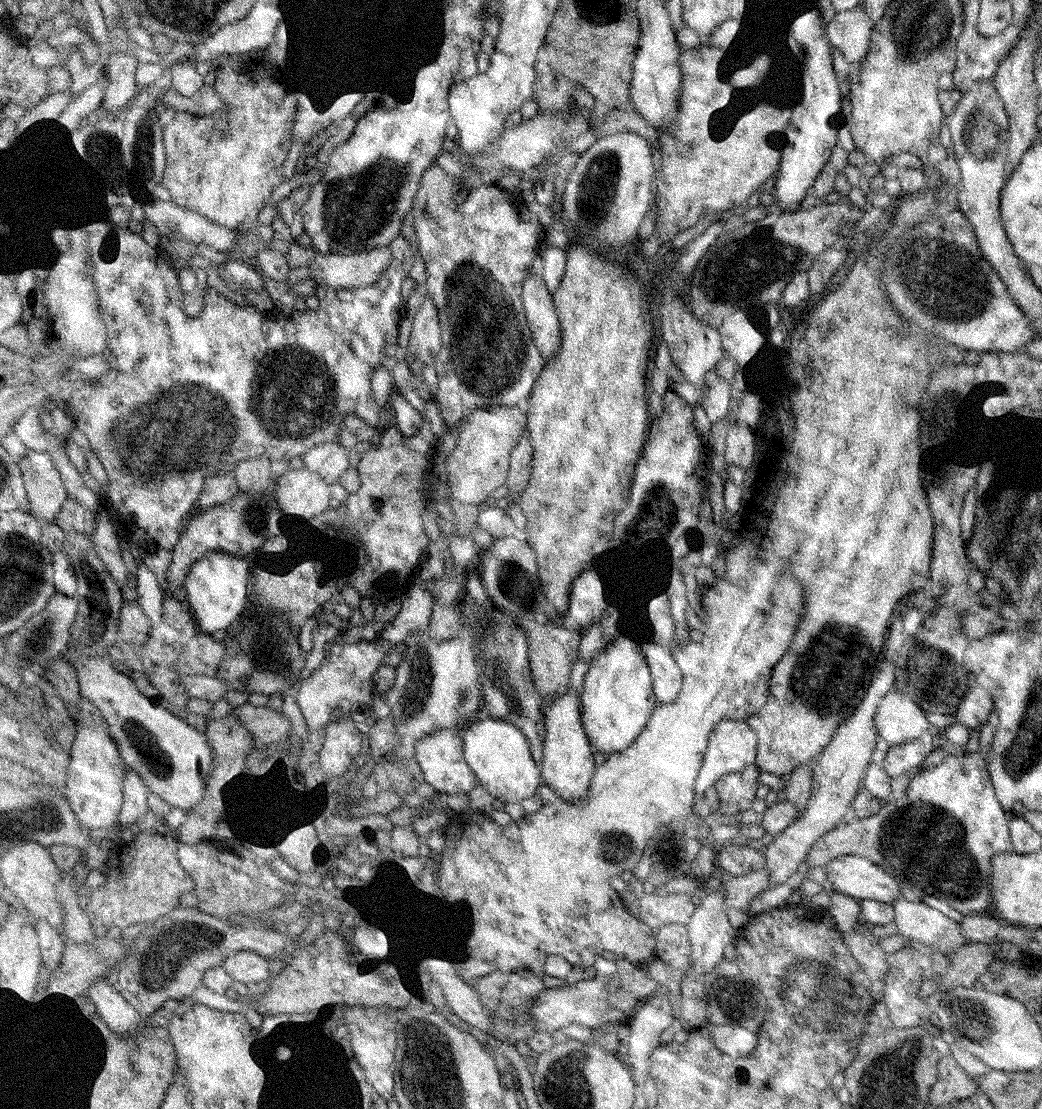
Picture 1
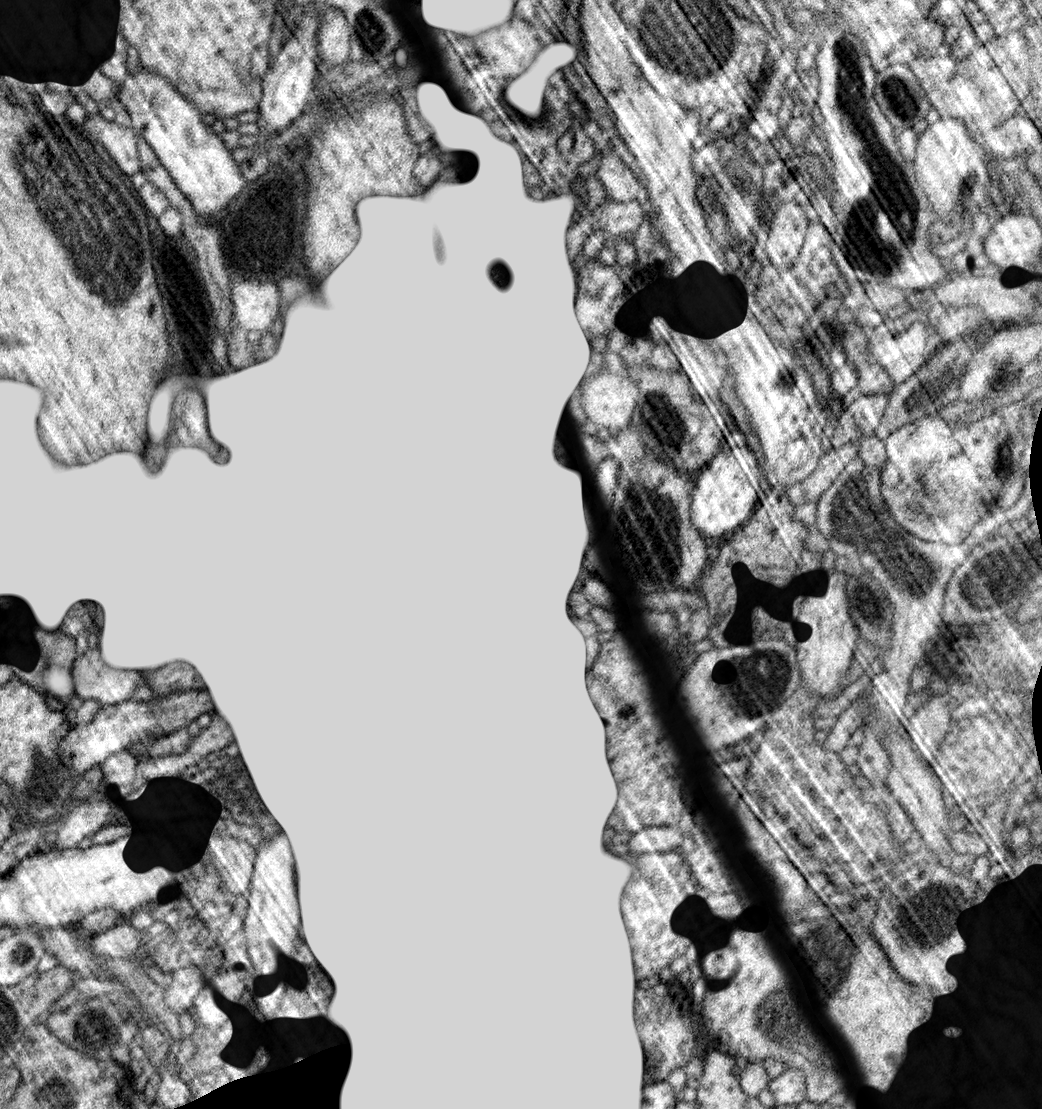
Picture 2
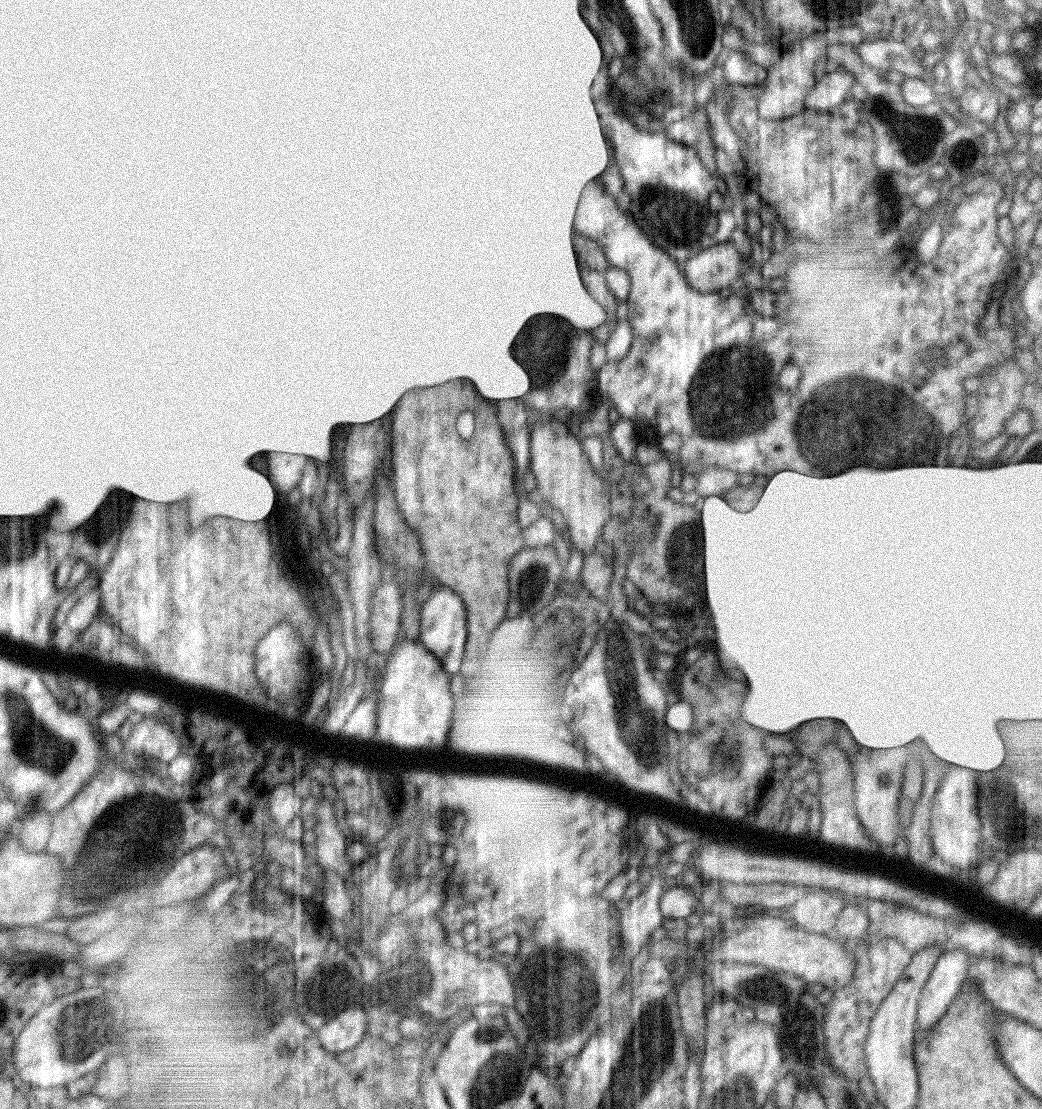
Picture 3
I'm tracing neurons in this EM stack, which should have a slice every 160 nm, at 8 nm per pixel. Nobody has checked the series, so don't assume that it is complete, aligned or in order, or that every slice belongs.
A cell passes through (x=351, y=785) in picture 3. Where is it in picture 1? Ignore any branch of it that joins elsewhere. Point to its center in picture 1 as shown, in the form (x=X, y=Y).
(x=735, y=791)

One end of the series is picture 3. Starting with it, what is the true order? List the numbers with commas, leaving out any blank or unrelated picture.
3, 1, 2

